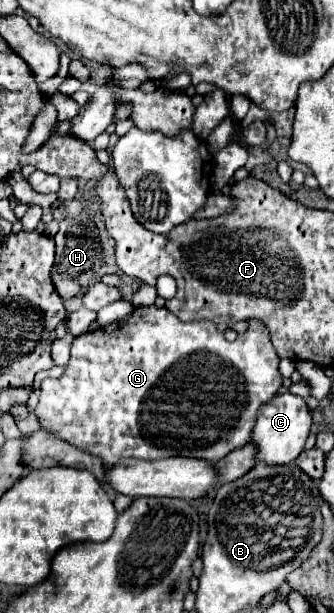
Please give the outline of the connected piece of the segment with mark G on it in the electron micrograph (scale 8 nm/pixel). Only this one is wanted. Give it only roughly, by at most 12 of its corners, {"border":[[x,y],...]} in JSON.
{"border":[[136,308],[40,384],[102,456],[220,460],[282,388],[262,322]]}

